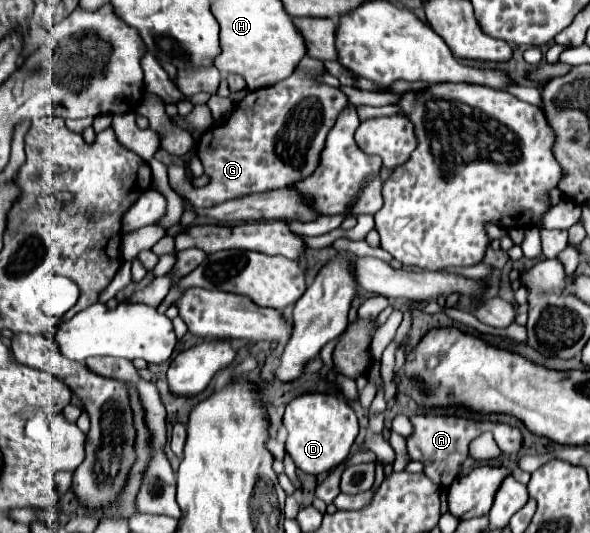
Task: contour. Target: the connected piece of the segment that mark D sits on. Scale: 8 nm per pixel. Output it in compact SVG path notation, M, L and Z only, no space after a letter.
M321 392L301 394L293 398L285 408L283 424L289 434L285 450L293 458L297 468L307 474L321 474L339 466L347 458L359 432L357 416L351 404L339 400L333 394L321 394Z

